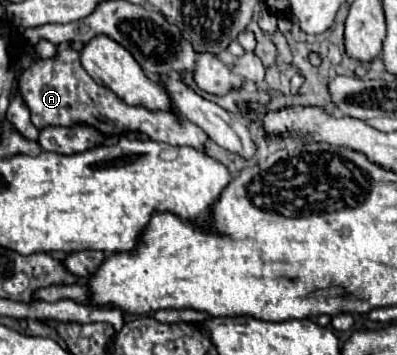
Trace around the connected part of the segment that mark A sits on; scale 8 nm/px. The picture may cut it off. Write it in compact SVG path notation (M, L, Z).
M62 42L56 46L56 54L52 58L38 60L28 70L22 72L18 80L20 98L30 110L32 124L42 130L48 126L64 126L72 128L76 124L88 124L102 134L128 134L142 132L150 140L166 142L172 146L192 146L204 148L206 132L194 122L174 116L172 112L150 112L140 106L126 106L112 90L96 84L88 72L84 72L80 64L80 54L72 48L70 42Z

